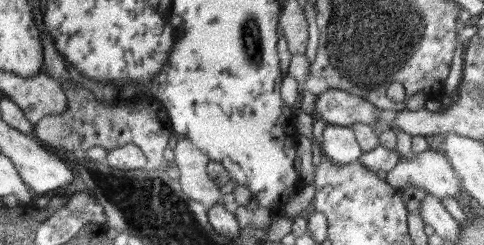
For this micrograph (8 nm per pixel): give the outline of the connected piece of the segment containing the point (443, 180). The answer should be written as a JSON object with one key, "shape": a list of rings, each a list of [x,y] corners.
{"shape":[[[435,146],[404,158],[386,172],[385,180],[399,189],[402,189],[404,184],[416,184],[418,188],[424,188],[440,199],[456,198],[463,188],[458,173]]]}

